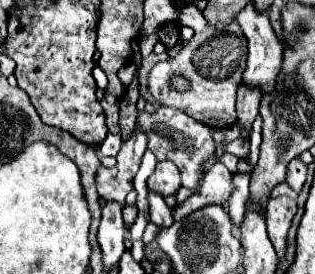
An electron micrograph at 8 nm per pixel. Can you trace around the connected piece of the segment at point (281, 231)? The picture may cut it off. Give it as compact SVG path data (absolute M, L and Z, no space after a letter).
M275 197L267 201L267 233L269 239L277 251L279 257L285 255L285 241L287 241L287 231L291 227L291 219L297 211L297 203L289 197Z

